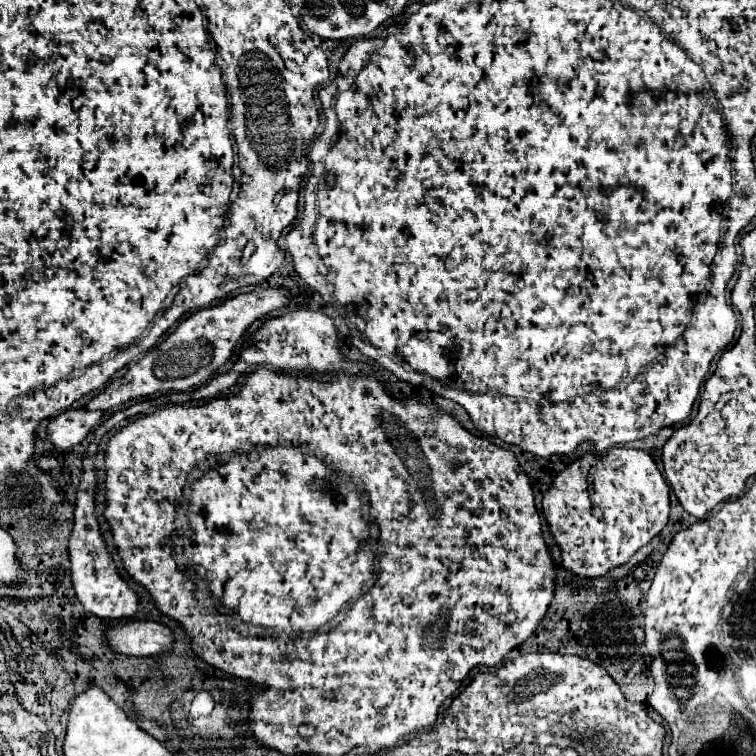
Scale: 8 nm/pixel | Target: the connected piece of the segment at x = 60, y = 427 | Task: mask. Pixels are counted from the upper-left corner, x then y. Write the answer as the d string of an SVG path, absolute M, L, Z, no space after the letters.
M66 410L54 416L48 424L48 438L58 448L72 448L80 444L86 434L100 422L104 412L88 412L80 410Z

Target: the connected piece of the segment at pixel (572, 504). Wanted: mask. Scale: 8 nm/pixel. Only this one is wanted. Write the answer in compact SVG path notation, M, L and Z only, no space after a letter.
M618 446L610 448L610 452L604 452L602 456L594 456L592 452L588 452L576 458L554 478L550 490L544 494L542 500L542 514L556 544L560 546L562 566L576 576L592 580L606 576L620 564L626 564L638 548L646 546L654 536L662 532L662 528L668 524L670 514L668 486L646 450Z

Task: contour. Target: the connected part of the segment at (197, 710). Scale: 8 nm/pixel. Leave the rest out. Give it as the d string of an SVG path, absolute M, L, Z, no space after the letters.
M200 690L196 694L196 698L192 700L192 716L200 716L200 714L208 714L214 706L214 700L210 696L208 690Z

